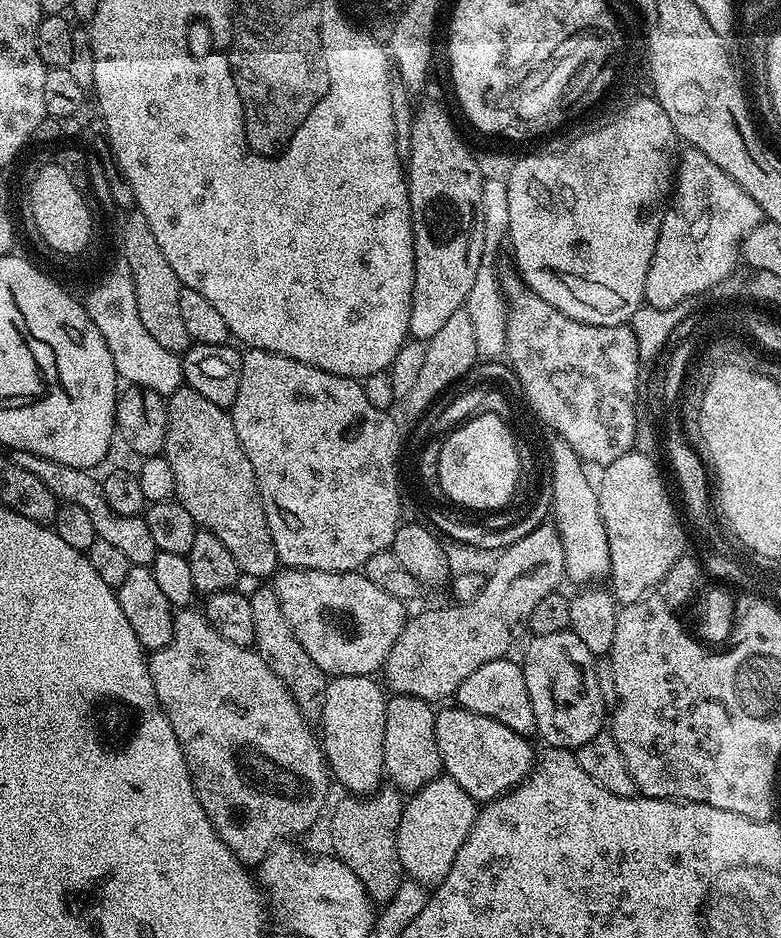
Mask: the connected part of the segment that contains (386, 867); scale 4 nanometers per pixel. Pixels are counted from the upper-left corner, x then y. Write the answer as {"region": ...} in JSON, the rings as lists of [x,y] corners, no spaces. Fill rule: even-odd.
{"region":[[[381,786],[367,794],[344,794],[341,797],[328,820],[331,851],[337,860],[358,874],[358,882],[362,882],[364,893],[377,905],[383,906],[390,898],[394,898],[394,894],[398,894],[398,886],[406,878],[398,858],[396,841],[405,797],[392,786]]]}

